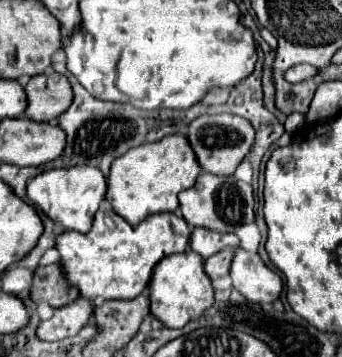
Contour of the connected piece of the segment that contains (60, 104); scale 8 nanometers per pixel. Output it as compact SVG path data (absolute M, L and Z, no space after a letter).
M56 72L30 78L24 90L28 96L28 108L24 114L36 122L54 124L64 108L72 104L72 88L66 76Z

